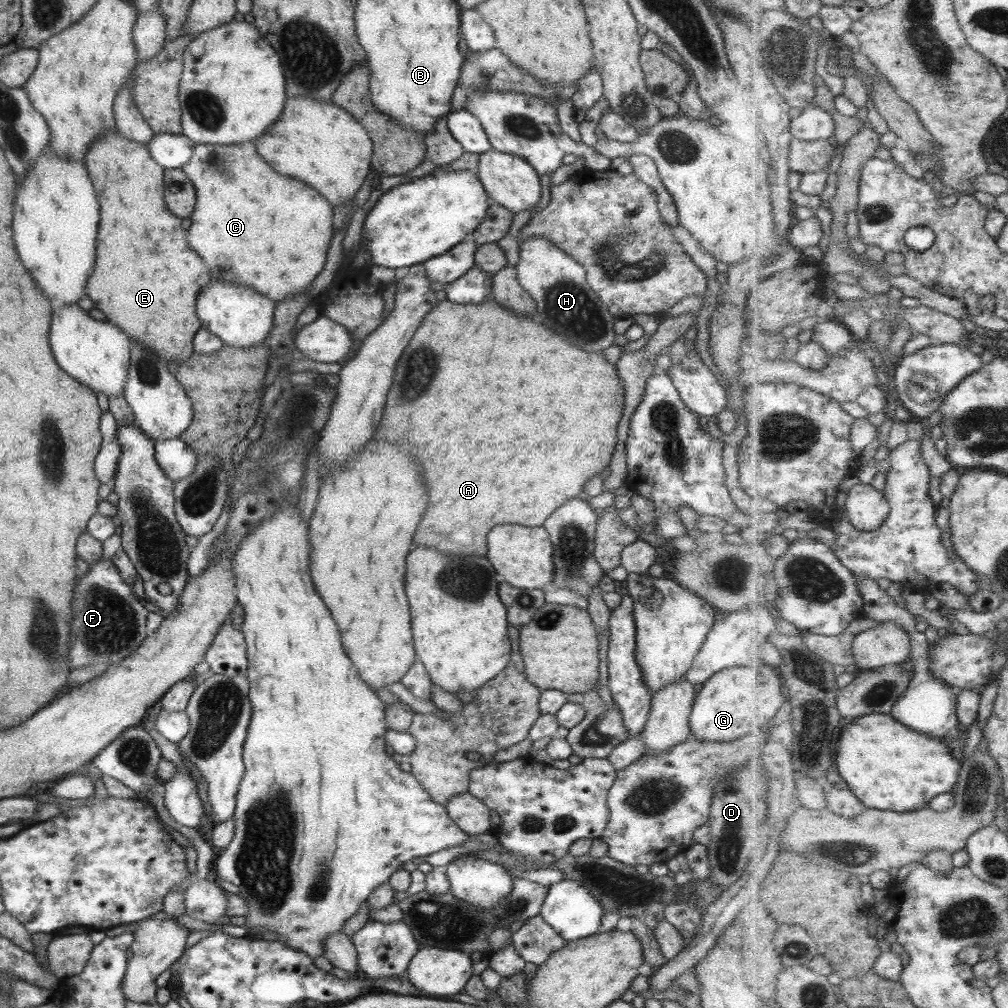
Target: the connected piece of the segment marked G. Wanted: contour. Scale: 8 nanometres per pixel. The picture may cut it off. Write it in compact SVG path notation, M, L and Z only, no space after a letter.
M771 654L751 666L724 668L697 687L688 716L691 738L701 742L729 742L748 734L762 734L786 700L783 678Z

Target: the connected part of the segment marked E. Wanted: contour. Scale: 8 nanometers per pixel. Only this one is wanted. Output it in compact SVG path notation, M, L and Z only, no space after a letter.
M117 130L99 134L88 146L82 162L97 194L101 216L95 236L95 264L84 286L89 300L111 324L127 334L131 343L135 341L165 360L186 359L193 353L193 333L201 327L194 307L195 294L197 288L203 288L211 278L202 258L193 254L193 249L189 250L181 219L171 216L164 203L164 168L151 158L146 145L119 136Z

